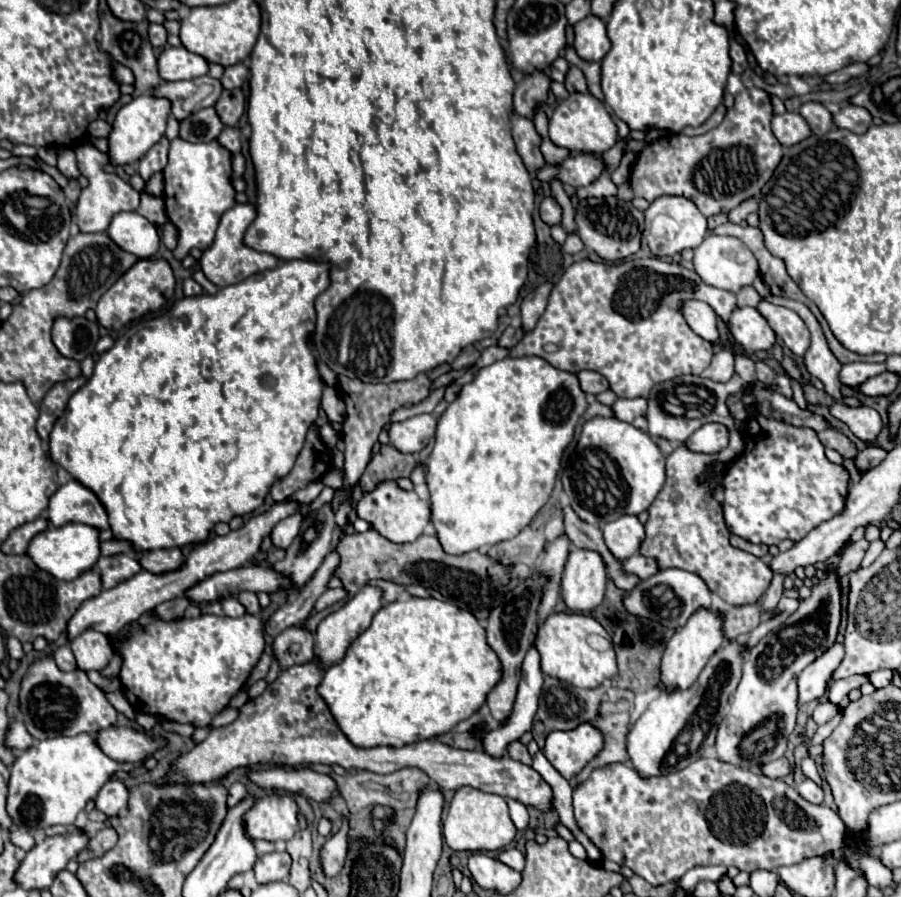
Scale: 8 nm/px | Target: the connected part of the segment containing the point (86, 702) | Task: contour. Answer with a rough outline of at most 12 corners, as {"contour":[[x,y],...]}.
{"contour":[[50,656],[22,680],[20,712],[38,740],[96,736],[118,718],[86,672]]}

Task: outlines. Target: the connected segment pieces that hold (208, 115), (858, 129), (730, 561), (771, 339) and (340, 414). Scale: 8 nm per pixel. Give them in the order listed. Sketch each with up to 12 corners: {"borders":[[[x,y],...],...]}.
{"borders":[[[214,108],[180,122],[186,142],[212,142],[222,132]],[[846,104],[834,114],[838,128],[864,134],[872,124],[866,108]],[[728,456],[666,458],[640,554],[698,574],[728,604],[772,582],[728,542],[714,496]],[[736,308],[730,328],[744,350],[770,352],[776,332],[756,308]],[[324,386],[322,410],[342,422],[346,410],[336,388]]]}

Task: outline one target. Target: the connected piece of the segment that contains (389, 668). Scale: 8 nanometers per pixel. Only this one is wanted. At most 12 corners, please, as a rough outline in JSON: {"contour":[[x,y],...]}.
{"contour":[[376,612],[318,692],[354,746],[450,732],[500,684],[474,614]]}

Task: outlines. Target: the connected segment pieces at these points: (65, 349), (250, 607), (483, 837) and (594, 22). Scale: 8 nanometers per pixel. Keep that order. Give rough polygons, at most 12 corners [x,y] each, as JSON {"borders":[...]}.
{"borders":[[[56,318],[52,342],[64,358],[82,362],[98,342],[98,324]],[[254,592],[238,594],[248,614],[262,610]],[[470,786],[444,820],[452,850],[502,850],[516,836],[508,804]],[[594,14],[574,24],[578,56],[600,62],[612,46]]]}

